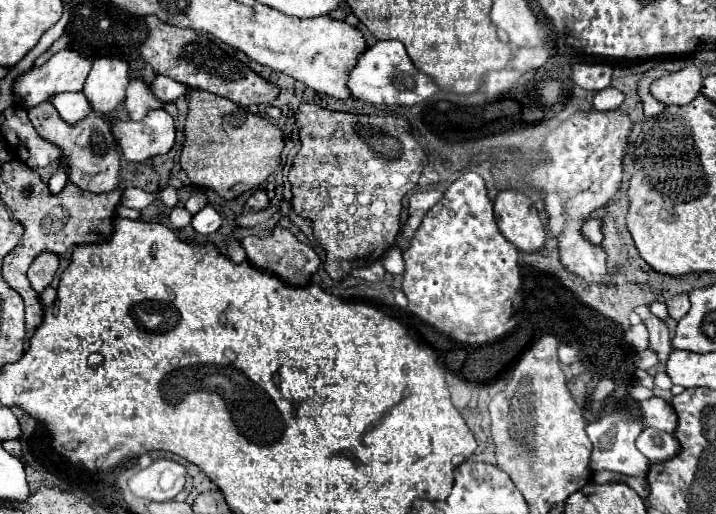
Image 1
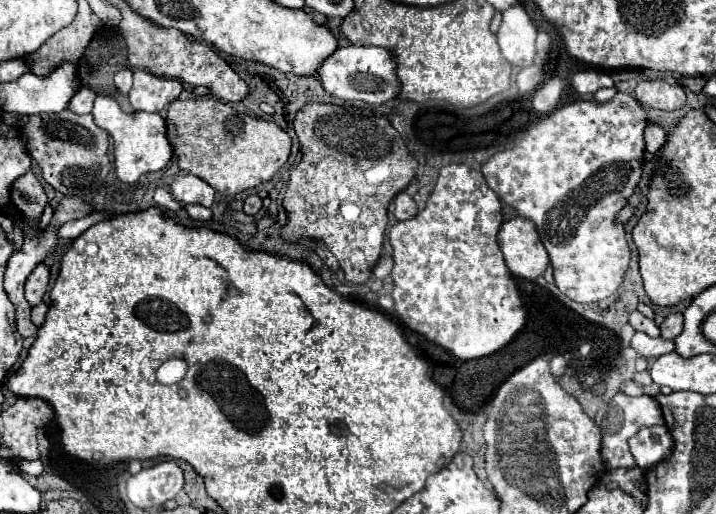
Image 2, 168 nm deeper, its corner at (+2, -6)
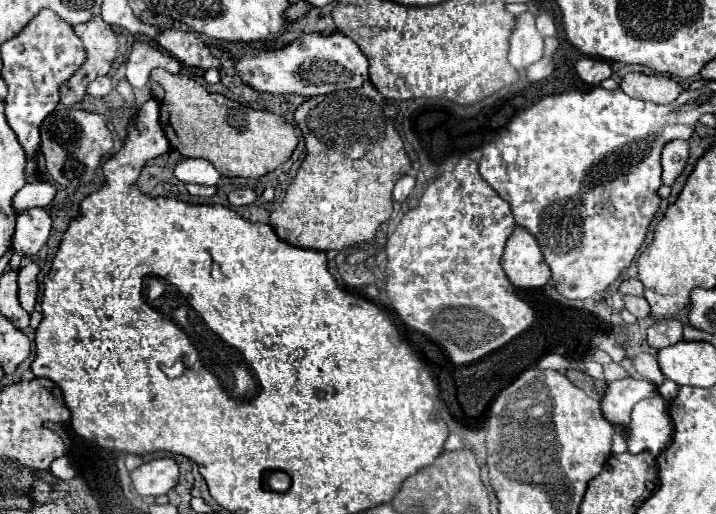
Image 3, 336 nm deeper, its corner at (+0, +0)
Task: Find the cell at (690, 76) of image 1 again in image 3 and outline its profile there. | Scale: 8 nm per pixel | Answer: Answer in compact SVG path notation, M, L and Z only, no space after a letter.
M626 73L620 81L620 89L636 99L652 103L672 103L684 89L682 85L666 75L644 75L644 73Z

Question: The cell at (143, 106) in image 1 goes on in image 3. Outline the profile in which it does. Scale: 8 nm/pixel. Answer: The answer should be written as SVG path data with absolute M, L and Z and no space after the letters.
M138 39L132 45L132 53L126 63L126 79L132 87L142 89L148 83L150 71L154 67L164 67L170 73L180 73L180 63L166 51L158 49L152 39Z

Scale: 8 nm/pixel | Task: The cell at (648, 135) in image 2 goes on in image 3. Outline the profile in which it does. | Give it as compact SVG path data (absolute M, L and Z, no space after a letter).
M670 141L662 151L662 181L664 185L672 185L676 177L684 171L688 161L688 143L686 141Z

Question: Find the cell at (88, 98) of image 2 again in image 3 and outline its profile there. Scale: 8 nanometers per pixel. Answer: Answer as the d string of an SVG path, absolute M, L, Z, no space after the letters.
M108 75L98 77L98 79L94 79L94 81L88 85L88 95L92 95L92 97L104 97L104 95L108 95L110 91L112 91L112 79L110 79Z

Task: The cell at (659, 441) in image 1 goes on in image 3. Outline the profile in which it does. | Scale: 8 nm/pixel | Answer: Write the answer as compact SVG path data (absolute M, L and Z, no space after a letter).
M650 397L648 401L638 401L632 409L632 421L626 429L626 443L630 453L652 453L660 455L672 441L674 425L668 417L666 401Z

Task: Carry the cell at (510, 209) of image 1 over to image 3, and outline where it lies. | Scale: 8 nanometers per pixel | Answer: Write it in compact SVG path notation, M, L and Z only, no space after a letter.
M516 227L506 241L500 263L516 289L538 289L550 279L550 269L544 263L538 243L522 227Z

